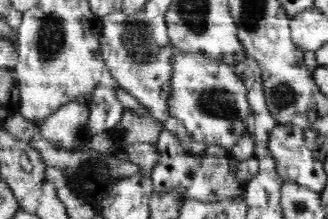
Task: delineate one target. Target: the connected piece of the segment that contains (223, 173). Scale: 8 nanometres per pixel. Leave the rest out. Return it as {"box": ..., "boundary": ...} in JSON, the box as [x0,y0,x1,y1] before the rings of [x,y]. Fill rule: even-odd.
{"box":[151,130,259,203],"boundary":[[[162,130],[155,143],[159,162],[153,166],[155,170],[151,170],[153,188],[157,192],[176,192],[183,200],[195,199],[202,203],[213,203],[223,199],[243,198],[244,183],[253,178],[259,170],[258,160],[253,156],[239,162],[237,172],[233,172],[229,150],[214,144],[207,144],[202,152],[203,157],[193,157],[195,155],[184,145],[184,141],[169,130]]]}

